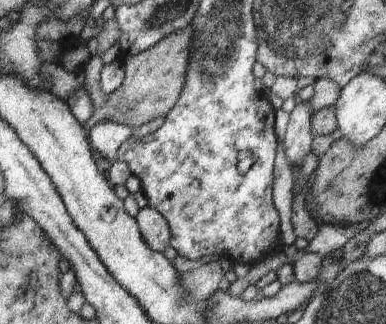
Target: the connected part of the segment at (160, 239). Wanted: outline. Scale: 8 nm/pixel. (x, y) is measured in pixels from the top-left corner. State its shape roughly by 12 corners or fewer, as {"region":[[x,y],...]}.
{"region":[[141,204],[133,217],[152,251],[167,248],[166,220],[151,206]]}

